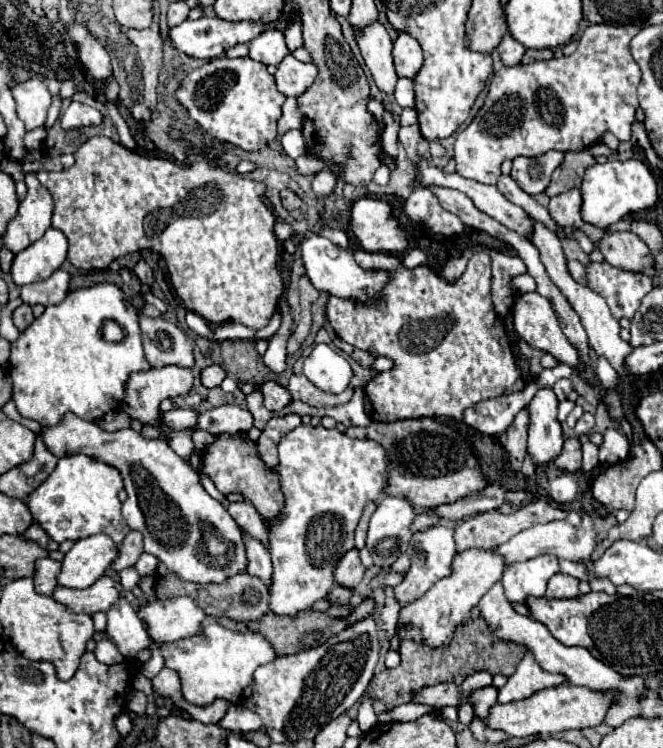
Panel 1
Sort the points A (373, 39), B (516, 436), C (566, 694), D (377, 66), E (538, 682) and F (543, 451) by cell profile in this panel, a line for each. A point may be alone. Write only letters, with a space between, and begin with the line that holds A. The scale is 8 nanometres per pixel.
A D
B
C
E
F

